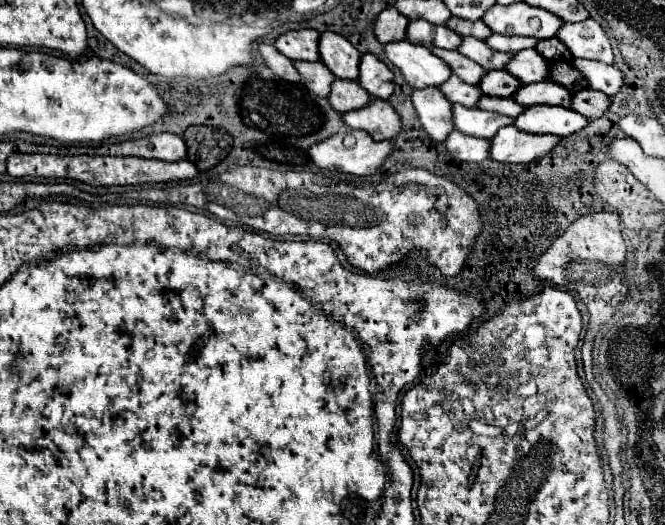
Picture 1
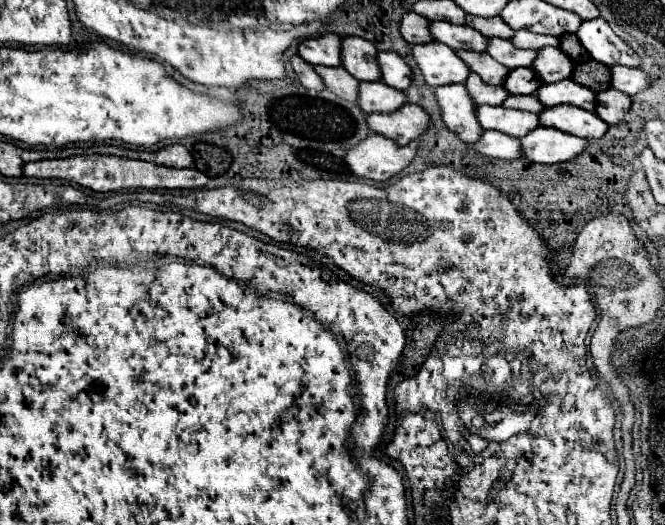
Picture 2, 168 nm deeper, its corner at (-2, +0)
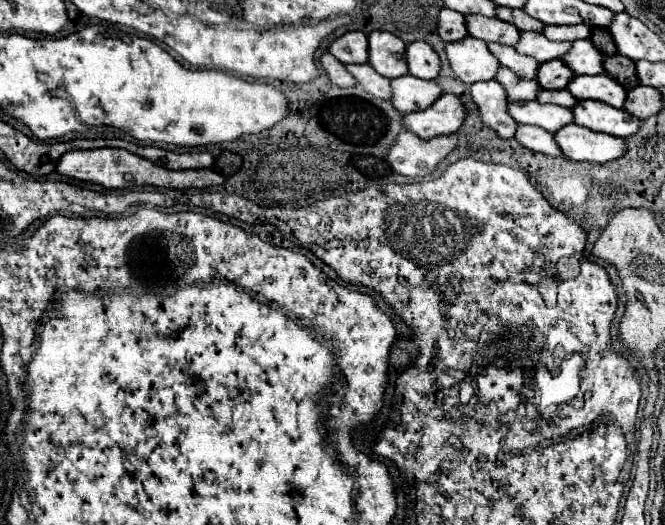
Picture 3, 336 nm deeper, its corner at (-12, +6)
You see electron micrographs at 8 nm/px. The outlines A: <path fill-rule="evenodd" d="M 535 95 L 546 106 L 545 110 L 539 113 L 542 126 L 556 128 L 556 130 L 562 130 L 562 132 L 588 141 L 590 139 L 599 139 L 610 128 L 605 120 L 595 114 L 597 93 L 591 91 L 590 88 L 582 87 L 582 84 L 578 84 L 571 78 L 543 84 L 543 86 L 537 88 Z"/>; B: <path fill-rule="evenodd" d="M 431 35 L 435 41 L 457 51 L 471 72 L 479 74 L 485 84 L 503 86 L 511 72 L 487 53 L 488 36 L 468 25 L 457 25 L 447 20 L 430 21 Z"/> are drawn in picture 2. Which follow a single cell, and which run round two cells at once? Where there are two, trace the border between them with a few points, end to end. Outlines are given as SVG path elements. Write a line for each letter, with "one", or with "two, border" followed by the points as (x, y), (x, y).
A: two, border (546, 107), (569, 103), (594, 112)
B: two, border (457, 51), (464, 49), (486, 51)

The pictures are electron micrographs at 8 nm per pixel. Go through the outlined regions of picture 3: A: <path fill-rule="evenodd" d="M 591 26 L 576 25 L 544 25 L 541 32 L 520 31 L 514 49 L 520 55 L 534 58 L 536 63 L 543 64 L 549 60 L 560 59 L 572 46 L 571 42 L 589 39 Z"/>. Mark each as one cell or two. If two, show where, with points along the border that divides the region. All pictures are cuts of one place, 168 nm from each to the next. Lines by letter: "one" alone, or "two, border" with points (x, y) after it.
A: two, border (540, 32), (549, 39), (567, 40), (570, 43)

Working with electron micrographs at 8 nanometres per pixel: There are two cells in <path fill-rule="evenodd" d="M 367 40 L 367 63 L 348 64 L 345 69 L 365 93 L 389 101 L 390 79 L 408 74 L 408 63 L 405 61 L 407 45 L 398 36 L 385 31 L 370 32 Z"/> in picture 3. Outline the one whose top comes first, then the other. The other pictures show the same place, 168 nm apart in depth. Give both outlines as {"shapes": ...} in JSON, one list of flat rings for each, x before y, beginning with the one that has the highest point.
{"shapes":[[[374,31,367,34,369,66,378,75,393,79,408,74,408,63,405,61,407,46,398,36,391,32]],[[368,63,365,64,348,64,345,69,357,81,357,85,371,94,372,97,381,98,389,101,391,97,390,79,378,75]]]}

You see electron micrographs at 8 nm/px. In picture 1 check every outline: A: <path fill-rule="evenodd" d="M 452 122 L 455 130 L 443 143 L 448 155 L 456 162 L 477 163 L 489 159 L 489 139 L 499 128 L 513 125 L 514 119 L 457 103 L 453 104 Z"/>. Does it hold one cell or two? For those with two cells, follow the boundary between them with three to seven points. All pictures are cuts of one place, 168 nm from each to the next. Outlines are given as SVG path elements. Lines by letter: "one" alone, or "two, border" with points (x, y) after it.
A: two, border (455, 130), (467, 135), (488, 139)

